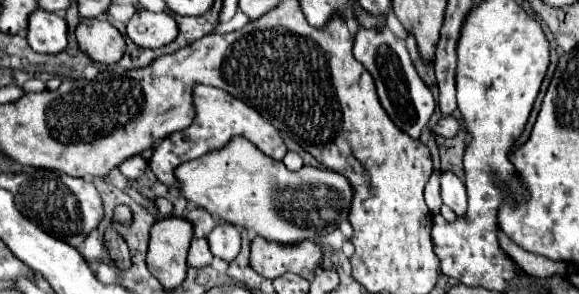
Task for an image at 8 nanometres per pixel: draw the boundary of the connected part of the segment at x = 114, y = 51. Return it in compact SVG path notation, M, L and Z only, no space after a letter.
M80 19L76 27L76 41L92 61L110 65L124 55L124 37L120 31L102 19Z

